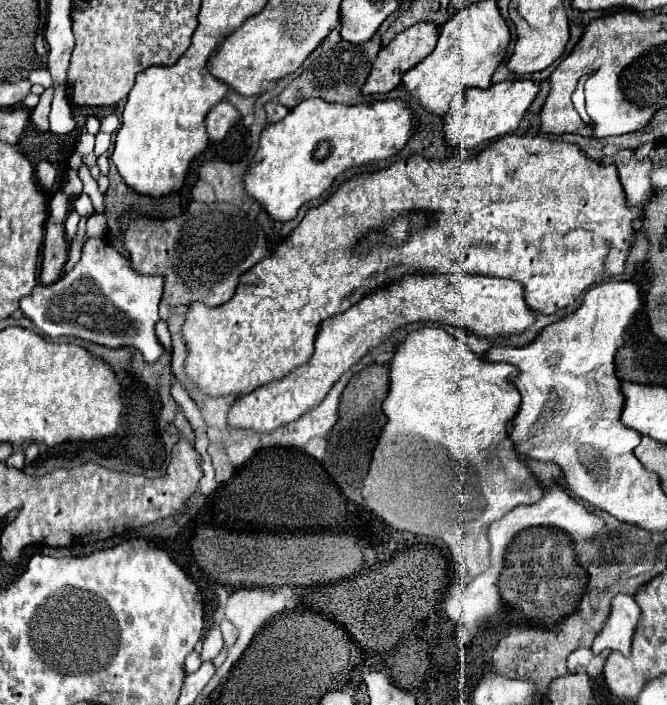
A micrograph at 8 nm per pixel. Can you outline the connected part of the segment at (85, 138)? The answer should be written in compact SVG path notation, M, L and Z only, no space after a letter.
M88 132L80 134L78 144L76 144L76 152L78 152L78 154L82 154L82 156L86 156L86 154L94 152L94 136L92 136L92 134L88 134Z

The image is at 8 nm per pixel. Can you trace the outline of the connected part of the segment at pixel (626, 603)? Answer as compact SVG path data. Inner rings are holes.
M616 594L612 600L610 616L604 628L598 632L592 644L592 652L600 654L602 650L618 650L624 656L630 654L632 634L640 620L640 608L628 594Z

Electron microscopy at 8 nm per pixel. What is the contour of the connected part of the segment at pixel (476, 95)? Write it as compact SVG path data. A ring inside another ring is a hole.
M506 80L486 90L480 88L466 90L462 98L456 96L450 104L450 112L446 114L446 124L444 124L446 140L452 146L474 148L486 140L498 138L500 134L512 134L538 92L540 84L534 80Z

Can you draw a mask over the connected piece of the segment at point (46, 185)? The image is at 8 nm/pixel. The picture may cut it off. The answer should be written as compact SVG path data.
M40 162L36 166L36 178L38 178L40 186L46 192L50 192L54 188L54 184L56 184L56 168L50 162Z

